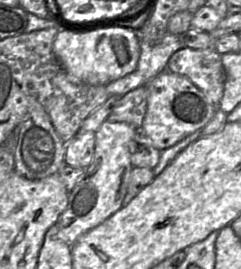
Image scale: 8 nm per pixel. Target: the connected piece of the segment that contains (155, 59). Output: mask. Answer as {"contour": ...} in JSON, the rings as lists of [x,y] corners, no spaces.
{"contour":[[[166,32],[156,44],[140,42],[140,57],[137,67],[131,73],[105,85],[110,96],[122,96],[131,90],[146,85],[149,80],[167,70],[169,58],[183,48],[179,35]]]}

